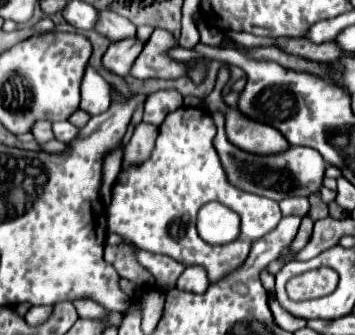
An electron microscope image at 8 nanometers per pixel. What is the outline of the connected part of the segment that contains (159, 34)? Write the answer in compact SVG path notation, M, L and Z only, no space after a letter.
M154 30L146 42L142 54L132 64L130 76L138 80L146 78L178 78L184 74L184 64L168 58L168 50L176 46L174 38L166 30Z

